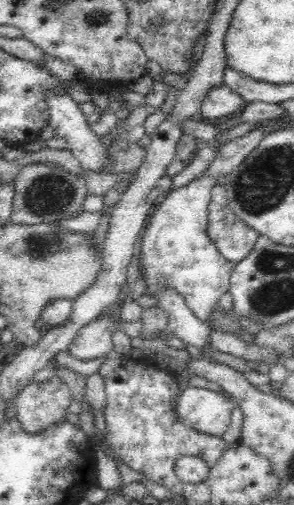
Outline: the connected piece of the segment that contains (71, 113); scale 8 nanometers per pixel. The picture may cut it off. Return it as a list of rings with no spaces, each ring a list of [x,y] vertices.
[[[51,90],[44,92],[43,101],[47,103],[46,109],[49,111],[50,119],[40,133],[40,139],[44,141],[52,137],[63,137],[63,139],[67,139],[68,148],[78,159],[82,169],[91,169],[91,171],[95,171],[95,173],[101,173],[103,163],[107,163],[108,149],[101,145],[99,137],[91,132],[86,116],[79,109],[79,104],[73,101],[67,94],[51,92]]]

